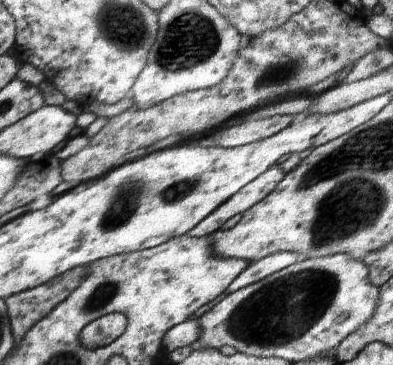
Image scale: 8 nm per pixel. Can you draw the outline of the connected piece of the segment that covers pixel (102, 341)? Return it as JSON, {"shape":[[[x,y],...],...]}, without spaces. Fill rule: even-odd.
{"shape":[[[120,313],[101,316],[82,330],[80,342],[89,349],[96,349],[114,343],[128,327],[128,317]]]}

